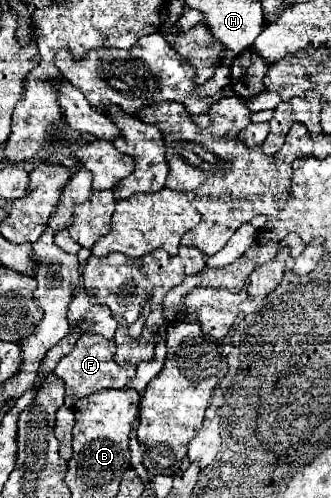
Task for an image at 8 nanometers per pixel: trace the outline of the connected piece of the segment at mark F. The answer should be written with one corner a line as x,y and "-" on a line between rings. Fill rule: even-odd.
83,321
79,326
83,330
82,337
78,337
72,351
68,355
64,355
54,369
54,375
64,379
64,383
66,383
66,403
64,403
66,407
74,407
76,401
80,401
82,397
92,395
100,389
122,389
136,375
134,367
130,367
130,365
120,367
114,361
114,353
116,353
114,339
104,339
100,335
90,333
89,322

